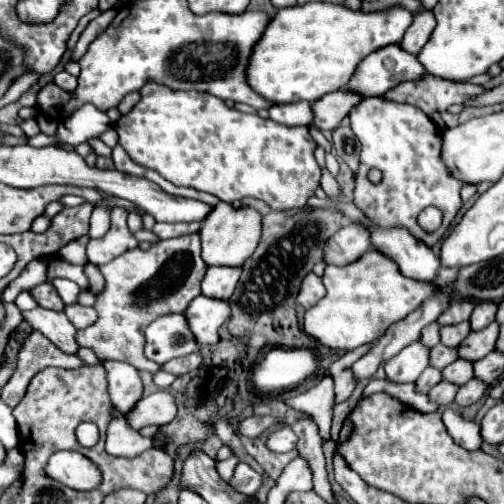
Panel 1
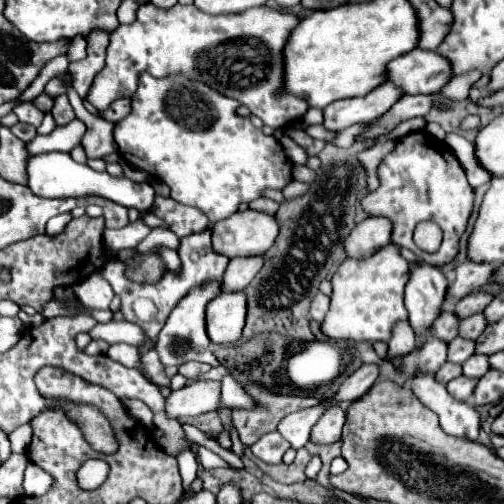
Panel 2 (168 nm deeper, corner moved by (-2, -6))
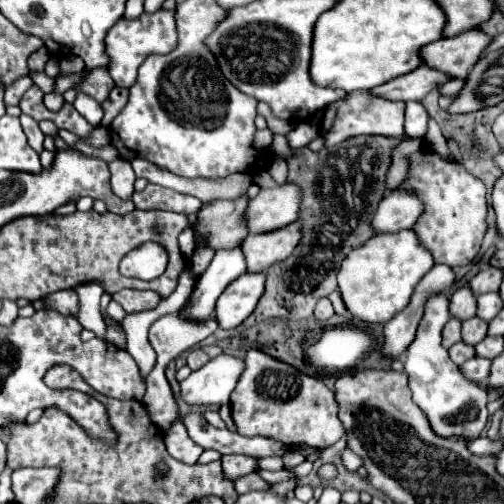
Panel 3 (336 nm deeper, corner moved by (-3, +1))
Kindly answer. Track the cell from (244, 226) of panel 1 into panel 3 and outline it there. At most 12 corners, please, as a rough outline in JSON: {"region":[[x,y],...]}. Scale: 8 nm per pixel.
{"region":[[295,185],[261,189],[249,201],[249,233],[271,233],[297,219]]}

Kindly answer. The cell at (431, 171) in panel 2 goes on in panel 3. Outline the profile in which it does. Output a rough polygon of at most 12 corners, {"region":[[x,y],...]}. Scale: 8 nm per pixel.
{"region":[[433,149],[409,157],[435,263],[467,265],[485,235],[485,185]]}

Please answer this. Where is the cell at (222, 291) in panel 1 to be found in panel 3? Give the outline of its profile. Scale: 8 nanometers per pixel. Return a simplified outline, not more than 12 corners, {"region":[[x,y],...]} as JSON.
{"region":[[299,223],[241,241],[247,271],[263,273],[287,259],[301,237]]}

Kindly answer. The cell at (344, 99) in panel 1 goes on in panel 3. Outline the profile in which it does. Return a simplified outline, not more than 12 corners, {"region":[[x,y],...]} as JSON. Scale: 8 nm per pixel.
{"region":[[417,67],[371,89],[389,101],[421,101],[451,77]]}

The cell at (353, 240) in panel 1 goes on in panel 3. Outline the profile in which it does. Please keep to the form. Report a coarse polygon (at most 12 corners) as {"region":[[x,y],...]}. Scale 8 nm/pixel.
{"region":[[391,191],[377,207],[373,231],[411,229],[423,203]]}

